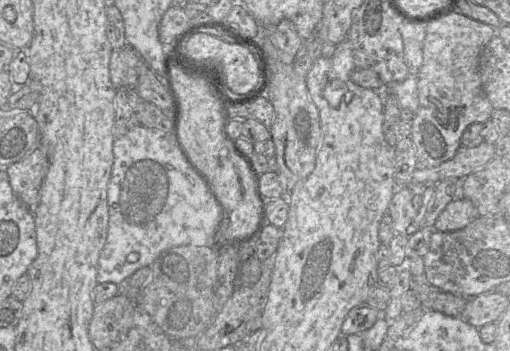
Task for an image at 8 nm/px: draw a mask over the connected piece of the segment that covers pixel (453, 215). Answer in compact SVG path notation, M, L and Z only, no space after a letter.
M455 198L438 215L434 228L440 232L458 231L477 217L478 211L469 199Z

